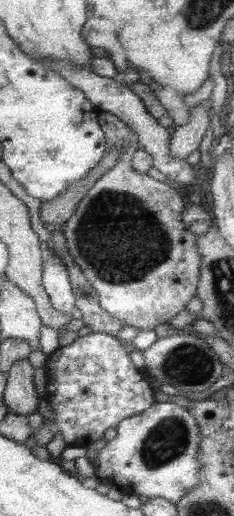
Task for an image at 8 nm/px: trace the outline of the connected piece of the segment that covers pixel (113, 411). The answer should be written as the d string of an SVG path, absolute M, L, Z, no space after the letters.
M93 331L77 338L71 345L58 347L47 357L45 367L49 385L46 400L55 412L55 418L53 418L53 424L45 425L43 423L39 430L34 431L32 437L37 445L43 447L43 445L51 443L57 435L62 435L66 445L87 447L92 441L101 439L107 429L111 429L111 427L118 429L124 419L139 415L157 403L155 390L150 385L150 376L145 370L133 365L130 350L130 345L117 339L114 333Z

